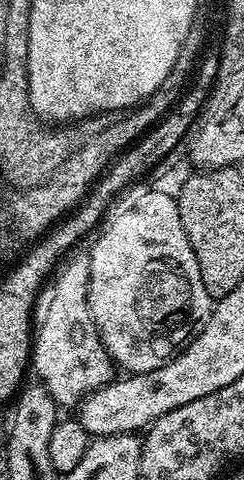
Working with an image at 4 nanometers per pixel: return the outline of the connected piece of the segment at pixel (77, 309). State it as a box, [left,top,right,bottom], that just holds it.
[30,250,114,409]

